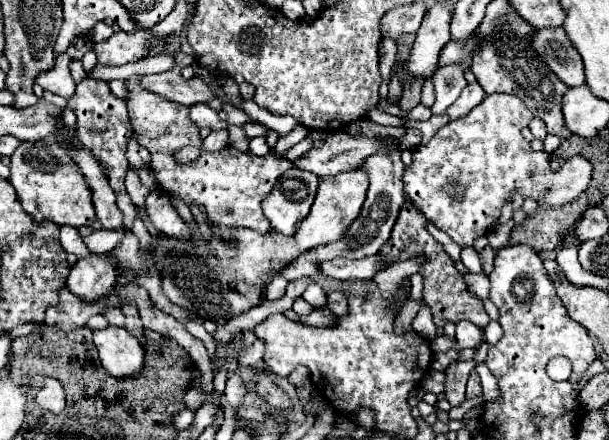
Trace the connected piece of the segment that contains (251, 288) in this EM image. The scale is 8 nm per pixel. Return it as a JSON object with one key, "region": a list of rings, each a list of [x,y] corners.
{"region":[[[351,170],[333,178],[323,178],[311,212],[293,236],[277,234],[277,230],[271,230],[269,234],[257,234],[257,230],[241,228],[233,230],[233,238],[225,242],[225,238],[221,238],[221,234],[217,234],[217,230],[213,230],[209,224],[211,238],[203,240],[197,222],[193,222],[193,236],[189,240],[167,234],[155,236],[151,240],[151,260],[161,274],[165,296],[181,308],[189,310],[191,306],[195,316],[203,320],[211,318],[217,326],[225,326],[229,318],[261,304],[265,286],[259,284],[259,280],[273,278],[273,274],[279,274],[307,250],[345,238],[349,222],[353,222],[361,212],[368,187],[369,179],[363,170]]]}

